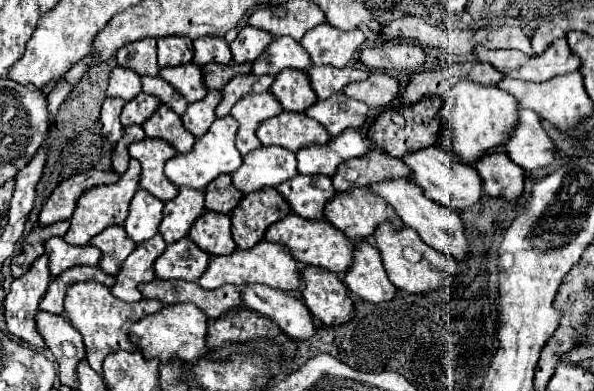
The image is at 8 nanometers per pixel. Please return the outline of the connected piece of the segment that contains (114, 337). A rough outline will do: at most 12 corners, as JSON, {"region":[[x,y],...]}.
{"region":[[97,281],[75,283],[65,313],[99,375],[109,353],[135,351],[131,323],[159,301],[113,297]]}

